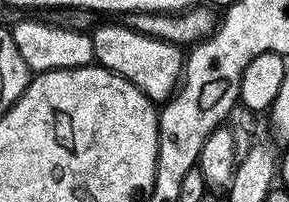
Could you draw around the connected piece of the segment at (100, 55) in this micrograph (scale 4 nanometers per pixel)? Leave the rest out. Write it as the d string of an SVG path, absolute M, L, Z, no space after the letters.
M123 22L101 24L90 33L96 61L109 71L116 72L121 78L133 82L133 86L137 86L137 90L144 92L150 100L156 102L170 100L183 79L184 49L178 44L170 44L164 40L134 32Z

